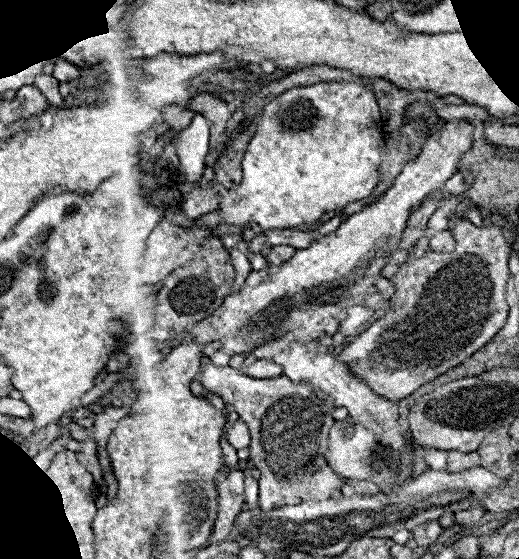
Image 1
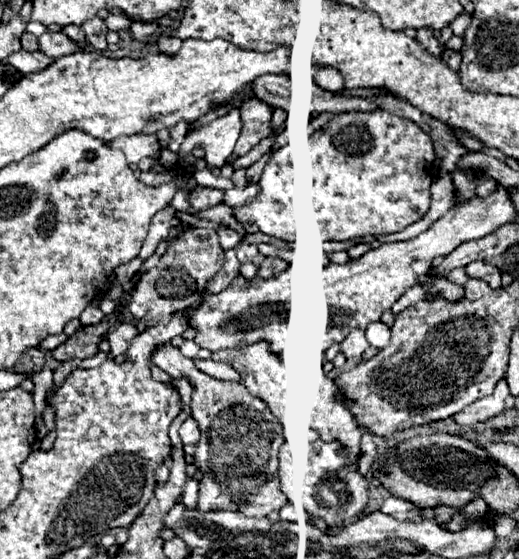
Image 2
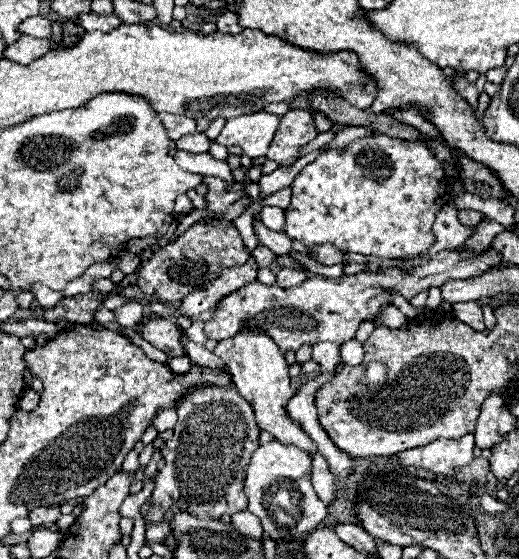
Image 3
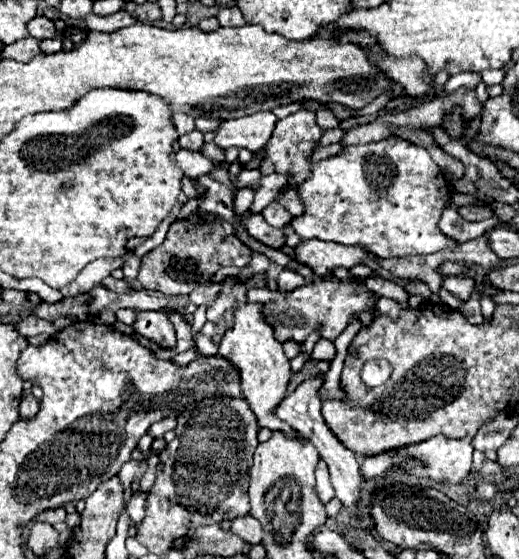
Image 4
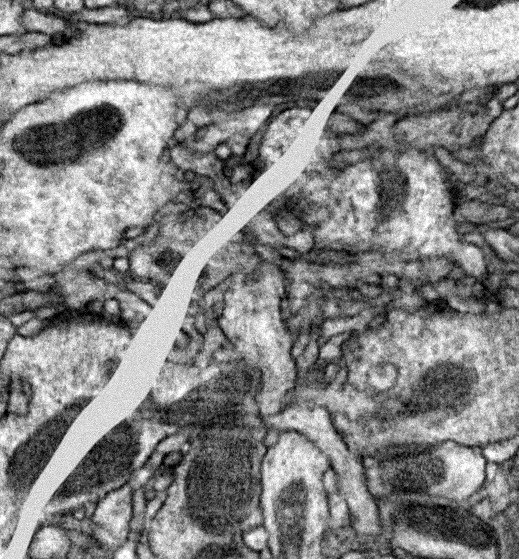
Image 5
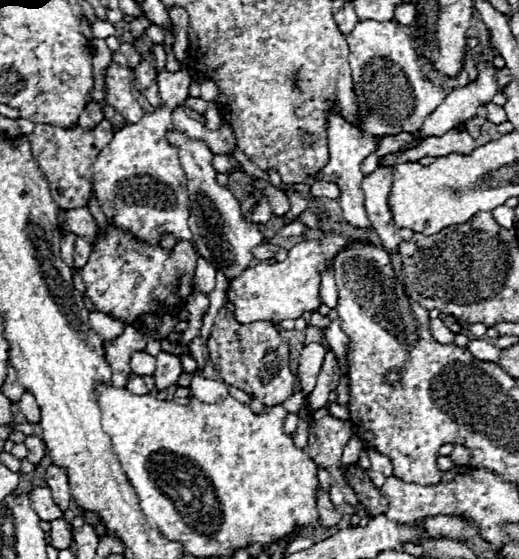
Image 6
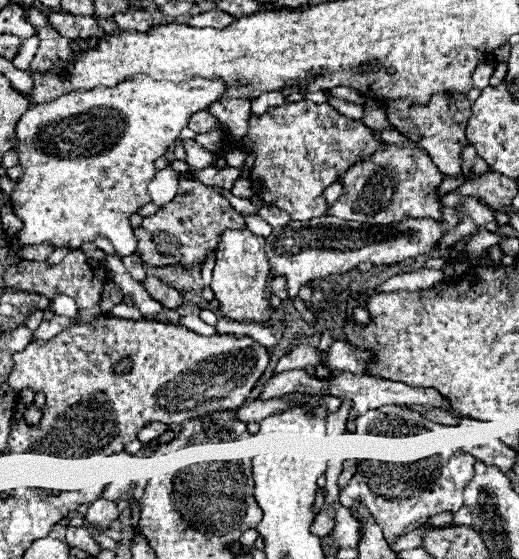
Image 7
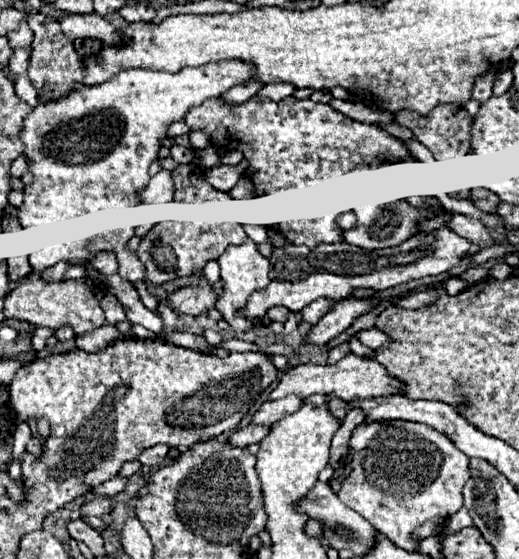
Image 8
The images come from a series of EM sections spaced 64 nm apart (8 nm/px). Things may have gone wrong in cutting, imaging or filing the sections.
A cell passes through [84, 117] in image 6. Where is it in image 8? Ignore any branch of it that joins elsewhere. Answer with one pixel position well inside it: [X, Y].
[486, 202]

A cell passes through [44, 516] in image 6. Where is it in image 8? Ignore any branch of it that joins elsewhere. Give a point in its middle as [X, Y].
[105, 4]

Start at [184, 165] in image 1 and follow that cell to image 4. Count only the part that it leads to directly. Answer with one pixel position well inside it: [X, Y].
[252, 133]

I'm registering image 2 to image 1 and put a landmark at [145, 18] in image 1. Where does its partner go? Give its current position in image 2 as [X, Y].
[213, 2]

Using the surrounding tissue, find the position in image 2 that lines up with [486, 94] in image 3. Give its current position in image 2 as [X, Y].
[452, 52]

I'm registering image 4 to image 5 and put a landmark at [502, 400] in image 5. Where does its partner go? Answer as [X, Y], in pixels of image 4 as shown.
[491, 392]

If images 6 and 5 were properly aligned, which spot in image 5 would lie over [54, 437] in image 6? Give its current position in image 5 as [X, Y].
[161, 27]

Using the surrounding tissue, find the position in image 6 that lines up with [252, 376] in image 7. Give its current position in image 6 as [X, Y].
[363, 253]

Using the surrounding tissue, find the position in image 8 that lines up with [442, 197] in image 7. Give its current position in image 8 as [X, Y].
[447, 225]

